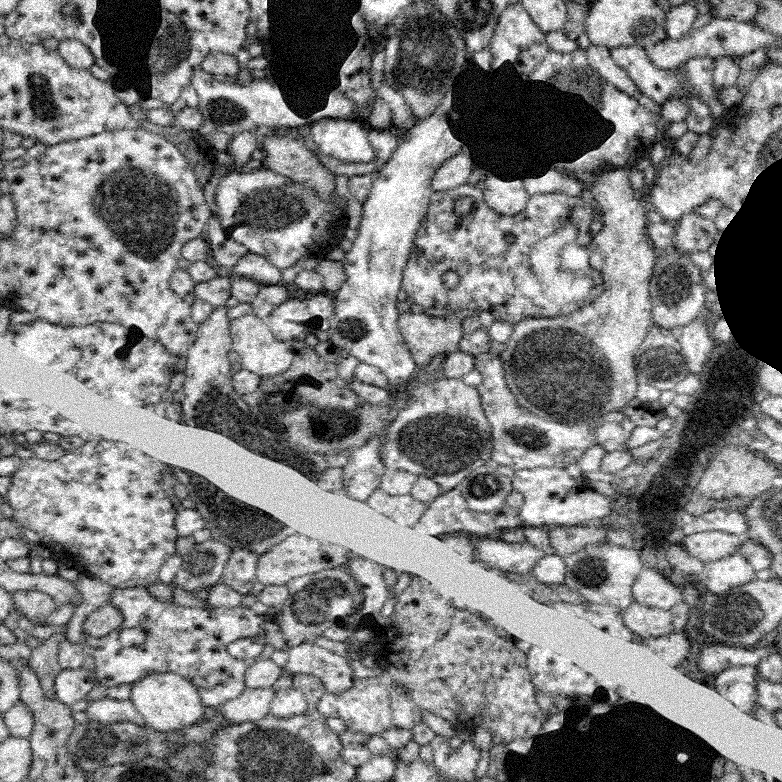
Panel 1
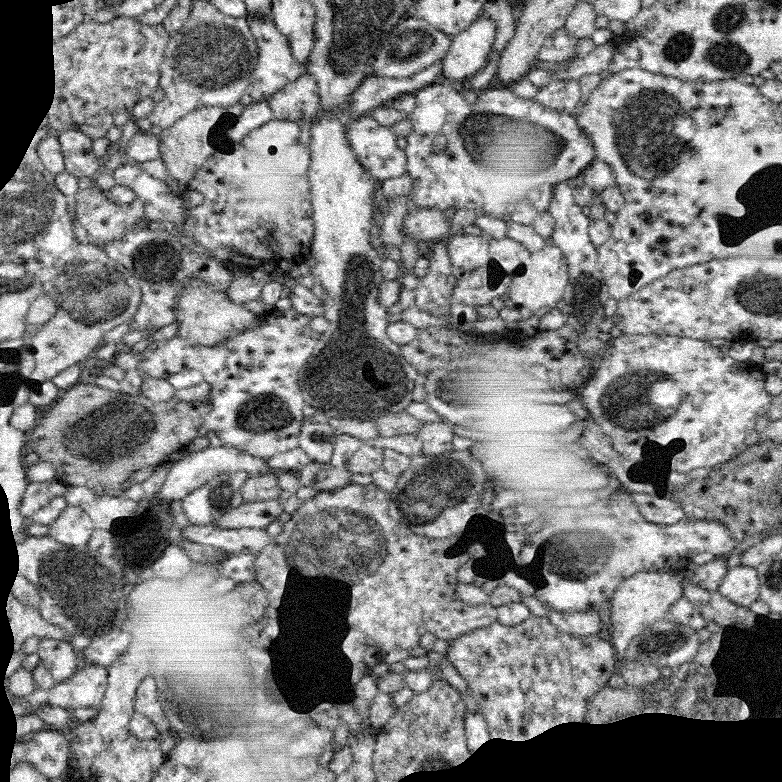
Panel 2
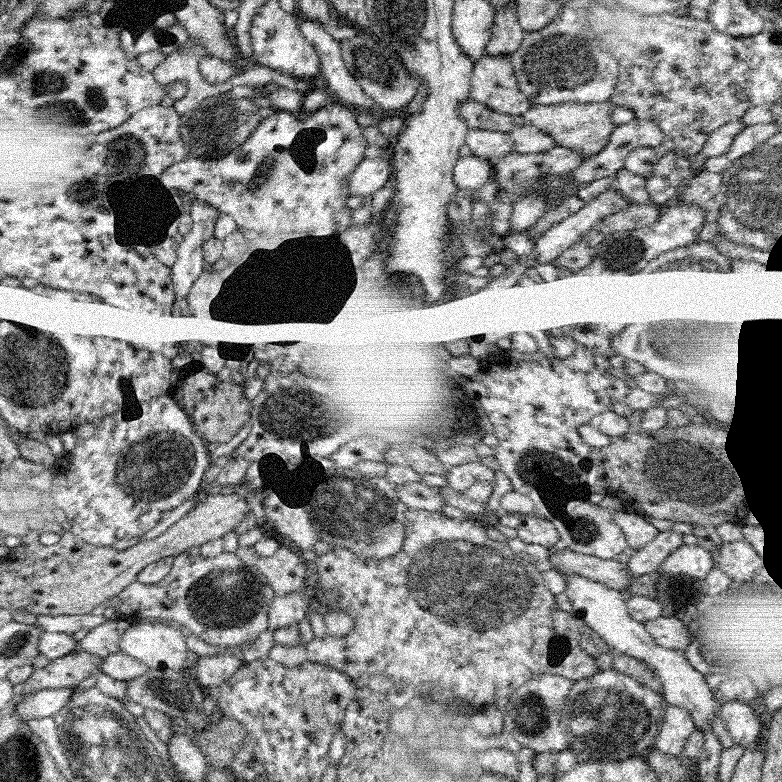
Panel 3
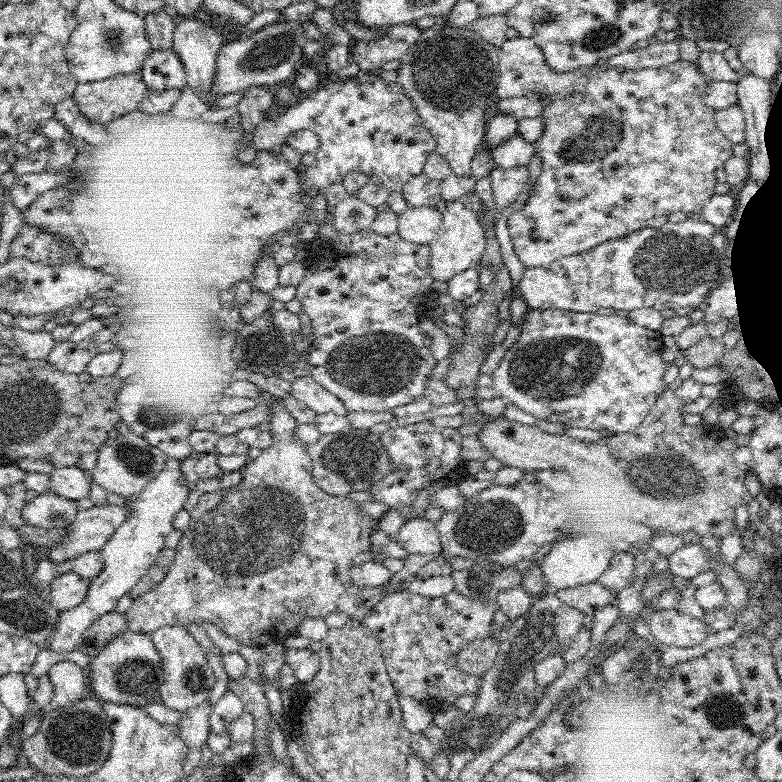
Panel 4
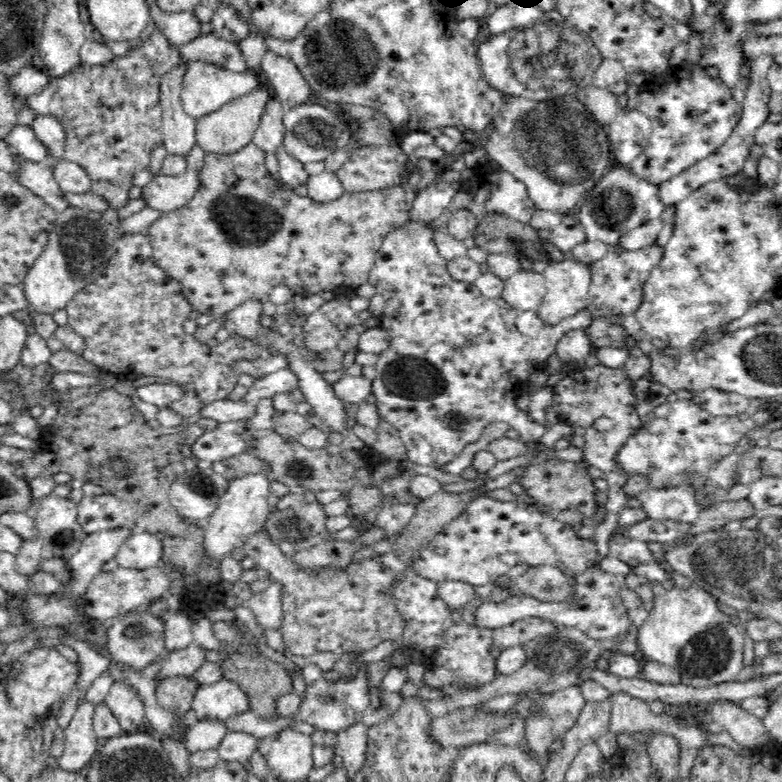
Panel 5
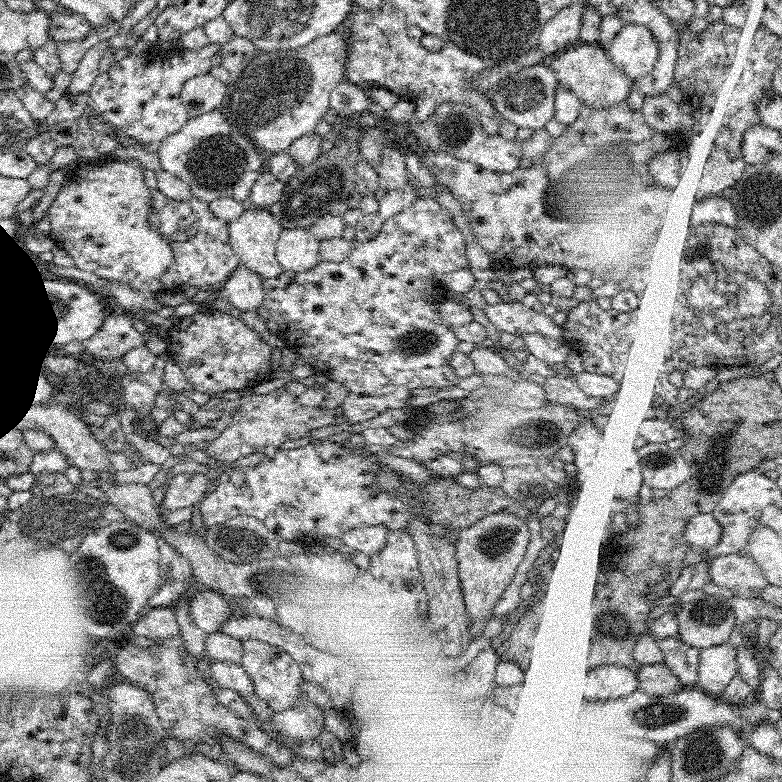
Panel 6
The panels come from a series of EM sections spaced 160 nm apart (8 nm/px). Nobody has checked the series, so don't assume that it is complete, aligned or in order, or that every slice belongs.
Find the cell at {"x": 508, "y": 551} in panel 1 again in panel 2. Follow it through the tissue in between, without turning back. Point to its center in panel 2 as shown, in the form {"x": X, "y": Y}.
{"x": 258, "y": 514}

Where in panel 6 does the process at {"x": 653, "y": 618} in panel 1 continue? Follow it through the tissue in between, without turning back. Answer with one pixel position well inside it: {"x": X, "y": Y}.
{"x": 705, "y": 621}

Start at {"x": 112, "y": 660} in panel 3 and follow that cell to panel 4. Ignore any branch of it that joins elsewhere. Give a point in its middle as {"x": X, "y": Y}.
{"x": 591, "y": 598}

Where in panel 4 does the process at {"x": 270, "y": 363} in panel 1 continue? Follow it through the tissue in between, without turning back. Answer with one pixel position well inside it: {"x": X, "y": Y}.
{"x": 461, "y": 245}

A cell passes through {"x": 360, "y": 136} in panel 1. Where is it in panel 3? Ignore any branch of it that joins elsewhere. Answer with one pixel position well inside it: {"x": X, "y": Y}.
{"x": 276, "y": 41}

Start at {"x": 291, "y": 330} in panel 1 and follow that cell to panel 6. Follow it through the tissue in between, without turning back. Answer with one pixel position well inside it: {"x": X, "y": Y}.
{"x": 296, "y": 251}

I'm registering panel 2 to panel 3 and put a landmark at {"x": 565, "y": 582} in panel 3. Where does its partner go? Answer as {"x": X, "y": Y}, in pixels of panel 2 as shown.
{"x": 240, "y": 540}

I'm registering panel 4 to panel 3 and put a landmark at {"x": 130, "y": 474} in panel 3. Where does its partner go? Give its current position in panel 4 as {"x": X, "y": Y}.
{"x": 588, "y": 368}

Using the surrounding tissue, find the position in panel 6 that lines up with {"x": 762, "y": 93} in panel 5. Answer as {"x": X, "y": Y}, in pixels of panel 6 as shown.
{"x": 74, "y": 75}

